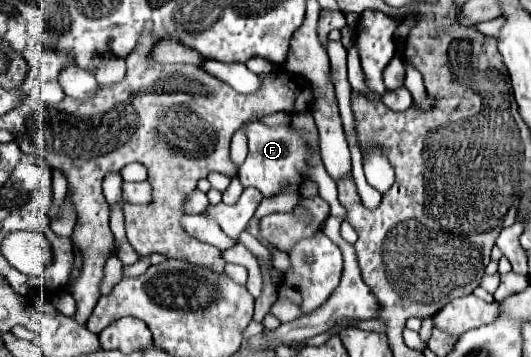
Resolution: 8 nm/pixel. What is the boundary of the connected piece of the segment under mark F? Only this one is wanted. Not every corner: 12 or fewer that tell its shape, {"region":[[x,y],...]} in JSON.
{"region":[[245,127],[243,187],[265,197],[307,179],[307,145],[293,127]]}

